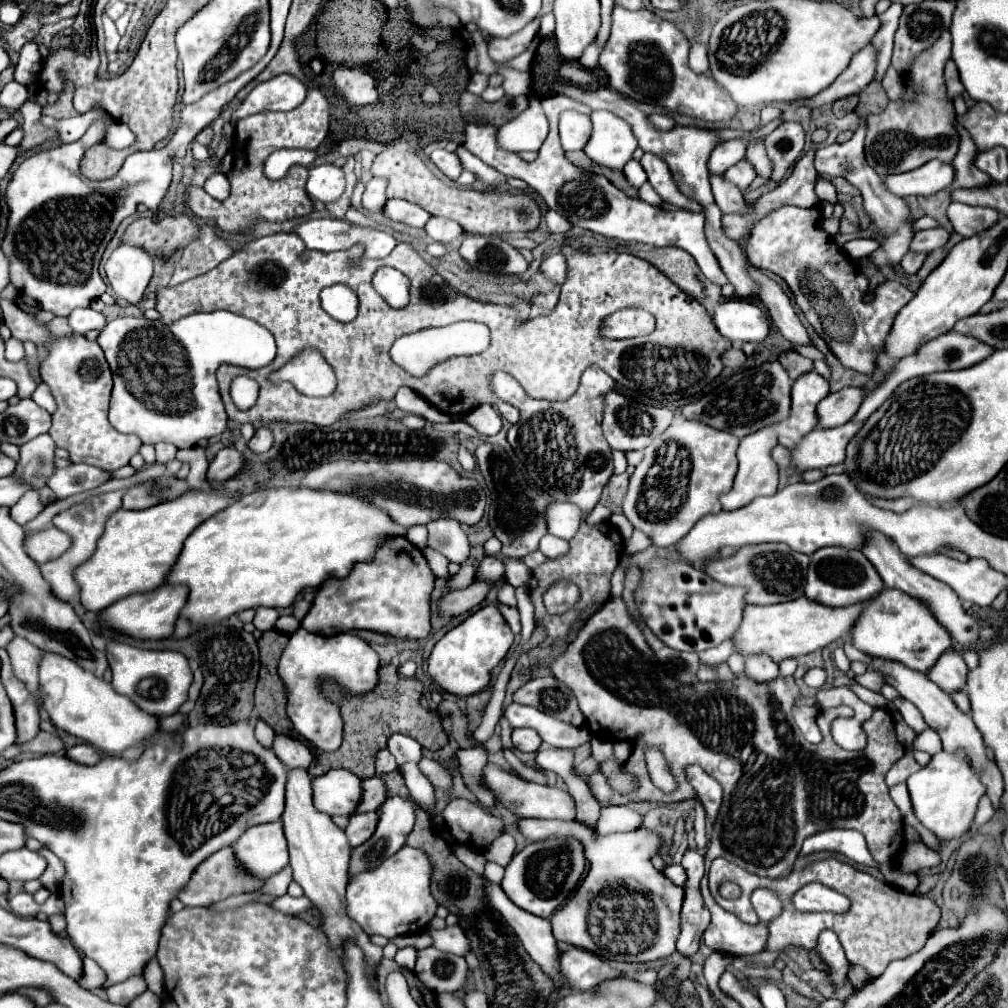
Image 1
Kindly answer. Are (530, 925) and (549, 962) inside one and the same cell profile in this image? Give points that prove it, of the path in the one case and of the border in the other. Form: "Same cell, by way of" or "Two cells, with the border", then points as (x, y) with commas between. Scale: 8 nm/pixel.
Same cell, by way of (540, 944)

